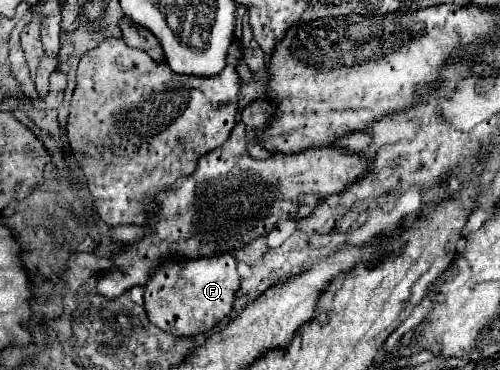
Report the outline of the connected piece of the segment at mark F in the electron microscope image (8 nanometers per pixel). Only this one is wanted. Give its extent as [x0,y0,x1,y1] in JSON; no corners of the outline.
[144,253,240,337]

